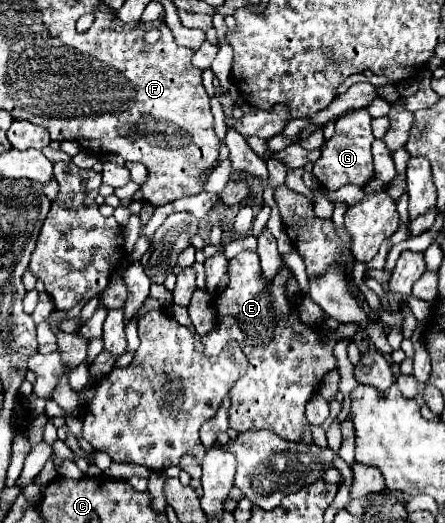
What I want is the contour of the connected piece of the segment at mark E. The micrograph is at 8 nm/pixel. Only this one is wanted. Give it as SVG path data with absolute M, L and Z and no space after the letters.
M241 251L237 257L229 261L229 285L227 289L217 297L217 325L211 335L205 335L203 341L231 341L235 339L239 345L243 345L243 353L249 361L249 371L235 387L229 391L231 407L229 407L229 427L237 433L241 431L259 431L267 429L275 435L279 435L285 441L301 441L301 443L313 443L311 429L305 419L305 403L311 399L313 391L317 391L321 379L325 373L337 369L335 357L333 357L333 345L335 341L323 341L321 335L303 325L295 307L285 297L285 283L287 275L291 271L283 267L279 273L279 279L275 283L263 283L261 271L259 271L259 257L251 251Z

